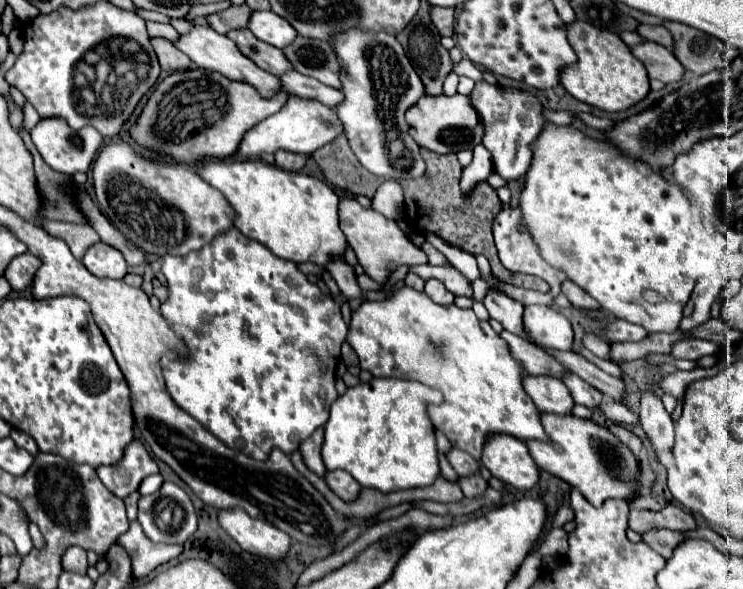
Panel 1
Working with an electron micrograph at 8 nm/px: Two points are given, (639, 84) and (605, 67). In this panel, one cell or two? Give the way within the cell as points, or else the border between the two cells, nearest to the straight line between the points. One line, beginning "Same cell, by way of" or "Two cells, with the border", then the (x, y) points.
Same cell, by way of (622, 81)

